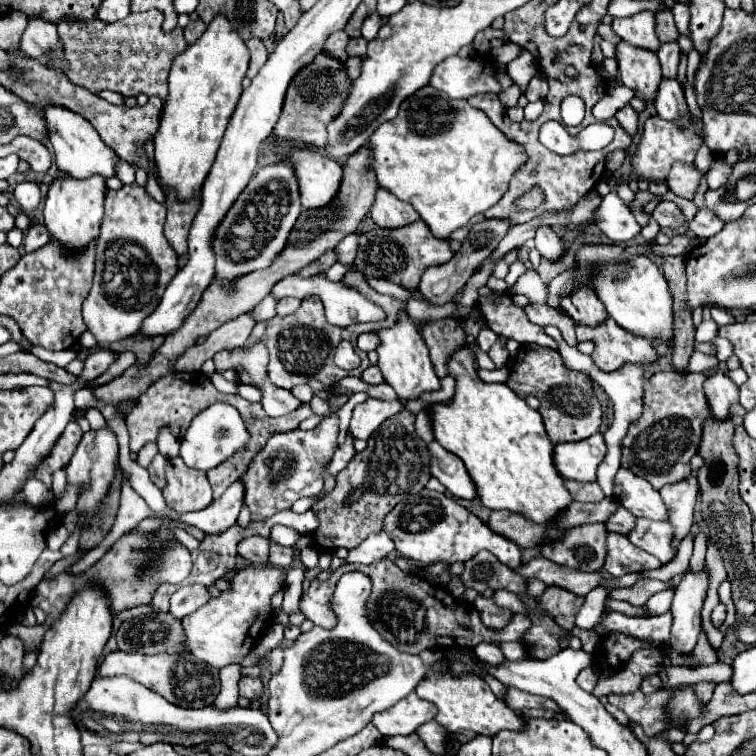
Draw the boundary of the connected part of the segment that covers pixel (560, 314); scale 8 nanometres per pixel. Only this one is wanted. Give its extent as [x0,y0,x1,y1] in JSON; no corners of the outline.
[525,303,577,346]

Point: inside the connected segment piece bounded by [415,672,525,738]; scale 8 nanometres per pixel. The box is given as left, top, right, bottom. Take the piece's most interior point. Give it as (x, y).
(467, 703)

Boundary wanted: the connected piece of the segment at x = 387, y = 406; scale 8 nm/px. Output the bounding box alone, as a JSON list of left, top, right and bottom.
[351,398,405,440]

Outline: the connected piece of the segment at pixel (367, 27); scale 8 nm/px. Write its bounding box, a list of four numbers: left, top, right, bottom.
[361,14,381,40]

